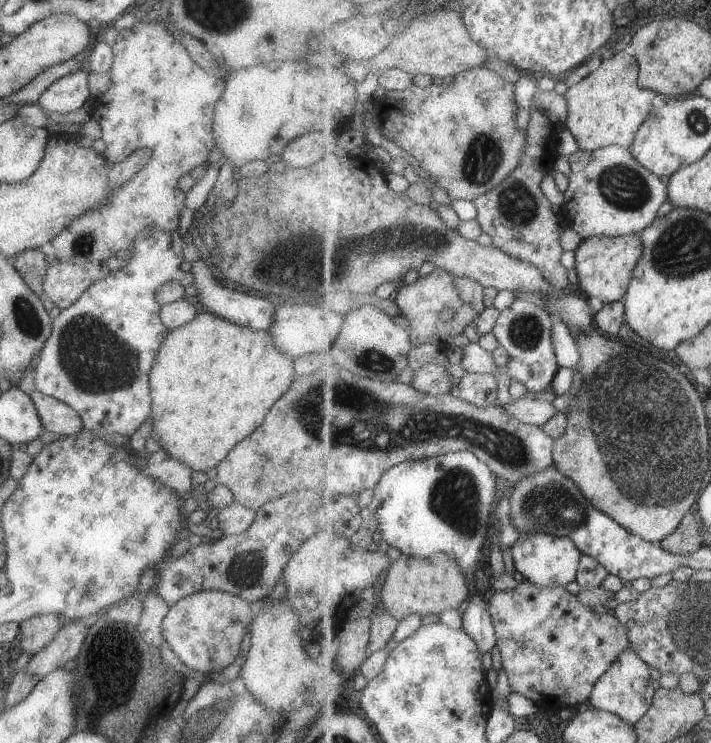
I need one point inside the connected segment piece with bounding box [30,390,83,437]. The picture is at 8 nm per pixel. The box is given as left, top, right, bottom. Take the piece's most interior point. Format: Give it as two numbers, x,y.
55,416

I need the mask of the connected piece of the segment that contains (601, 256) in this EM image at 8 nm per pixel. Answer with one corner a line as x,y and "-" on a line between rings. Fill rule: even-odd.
596,235
585,239
576,251
576,268
579,271
580,286
590,297
596,296
604,303
613,303
626,298
644,251
645,242
641,235
619,237

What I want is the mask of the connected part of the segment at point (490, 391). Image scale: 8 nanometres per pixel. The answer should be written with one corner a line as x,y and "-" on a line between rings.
467,373
458,386
464,401
489,407
500,404
500,384
493,373

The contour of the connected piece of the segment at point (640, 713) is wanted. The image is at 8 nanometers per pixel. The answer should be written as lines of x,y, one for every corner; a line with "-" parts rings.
635,647
626,649
625,653
619,656
619,661
616,661
597,682
590,703
602,711
612,711
635,726
651,709
655,694
658,692
656,690
658,686
652,678
652,668
653,666
638,654

